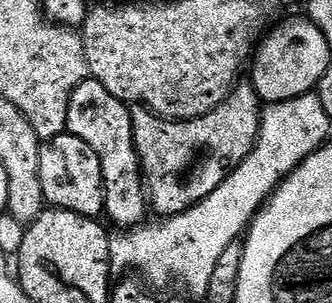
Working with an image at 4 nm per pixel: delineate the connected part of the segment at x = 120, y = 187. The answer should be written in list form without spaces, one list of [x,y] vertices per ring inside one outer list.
[[[89,76],[82,84],[78,84],[78,88],[74,88],[74,96],[70,96],[67,133],[78,136],[78,140],[86,140],[86,144],[98,152],[98,160],[102,160],[106,196],[104,214],[113,222],[113,227],[131,228],[141,225],[147,219],[144,217],[150,214],[150,203],[140,173],[140,158],[136,155],[129,103],[110,96],[102,84]]]

